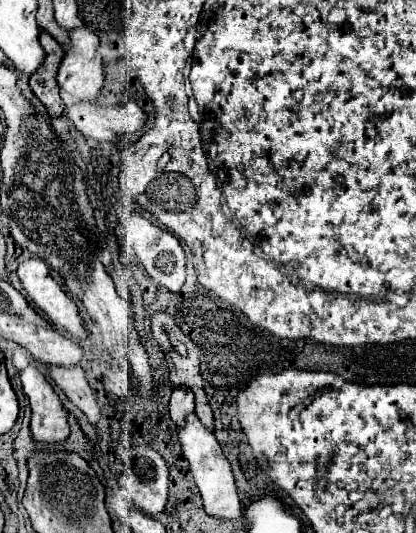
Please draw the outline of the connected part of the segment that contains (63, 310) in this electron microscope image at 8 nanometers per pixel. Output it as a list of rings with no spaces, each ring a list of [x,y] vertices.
[[[30,258],[20,262],[18,276],[30,300],[52,320],[56,328],[68,332],[78,340],[90,336],[76,302],[52,280],[50,268],[44,260]]]

